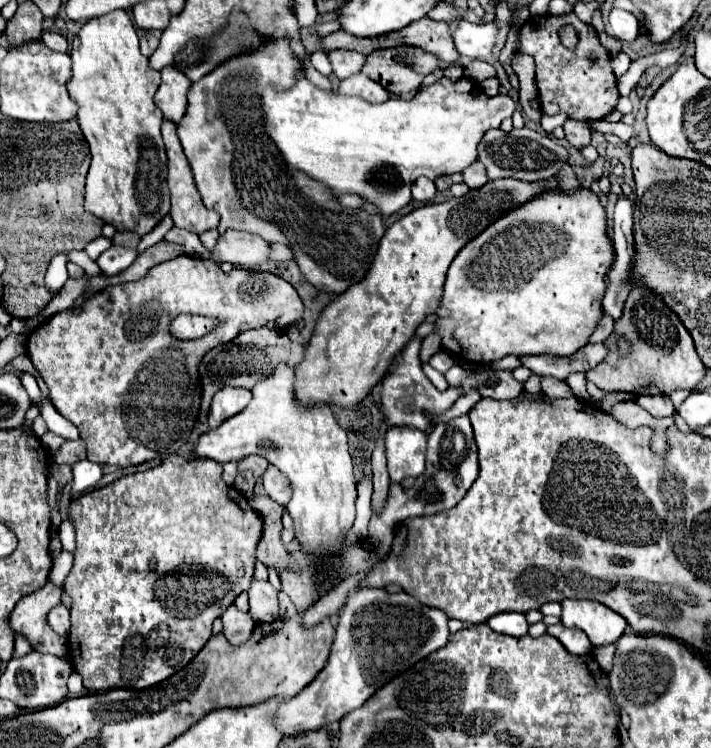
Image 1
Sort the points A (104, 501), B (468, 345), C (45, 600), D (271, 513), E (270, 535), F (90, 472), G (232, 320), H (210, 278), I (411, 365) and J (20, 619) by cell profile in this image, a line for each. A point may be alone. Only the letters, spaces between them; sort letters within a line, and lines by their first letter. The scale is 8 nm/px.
A
B
C J
D E
F
G H
I

